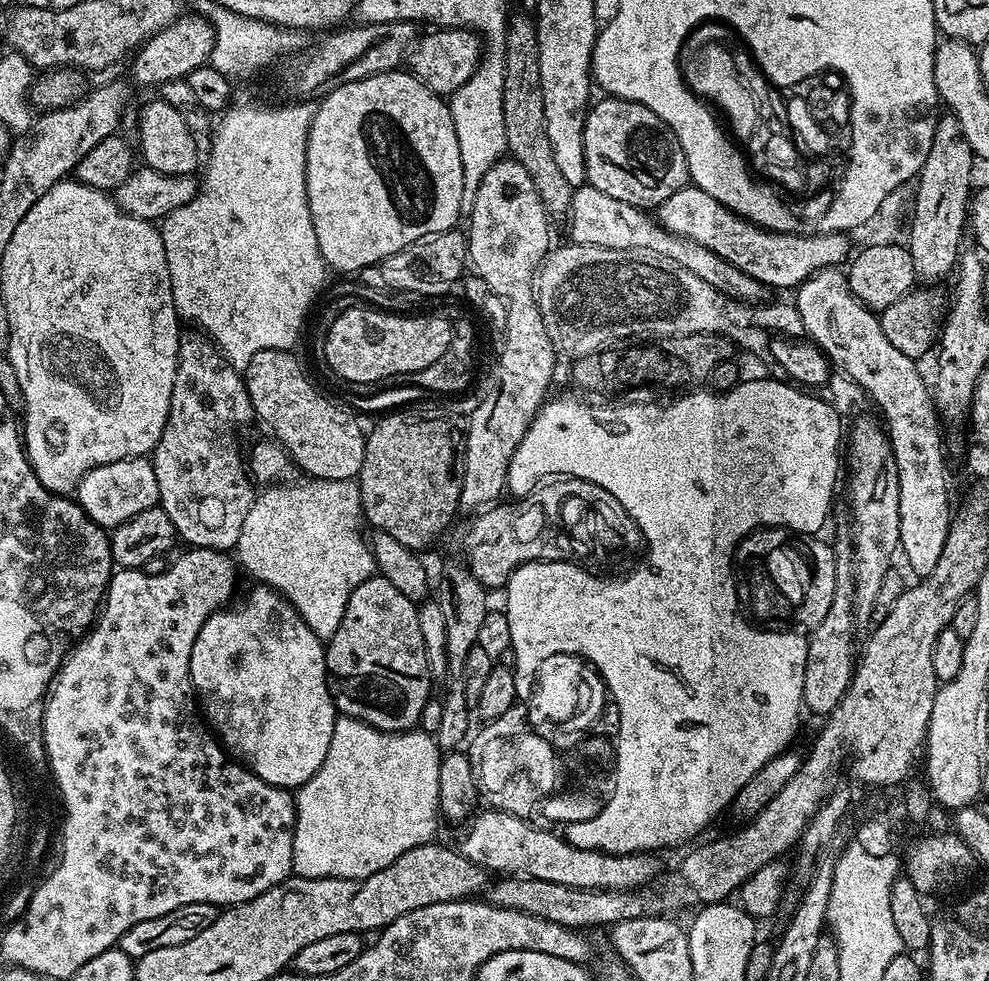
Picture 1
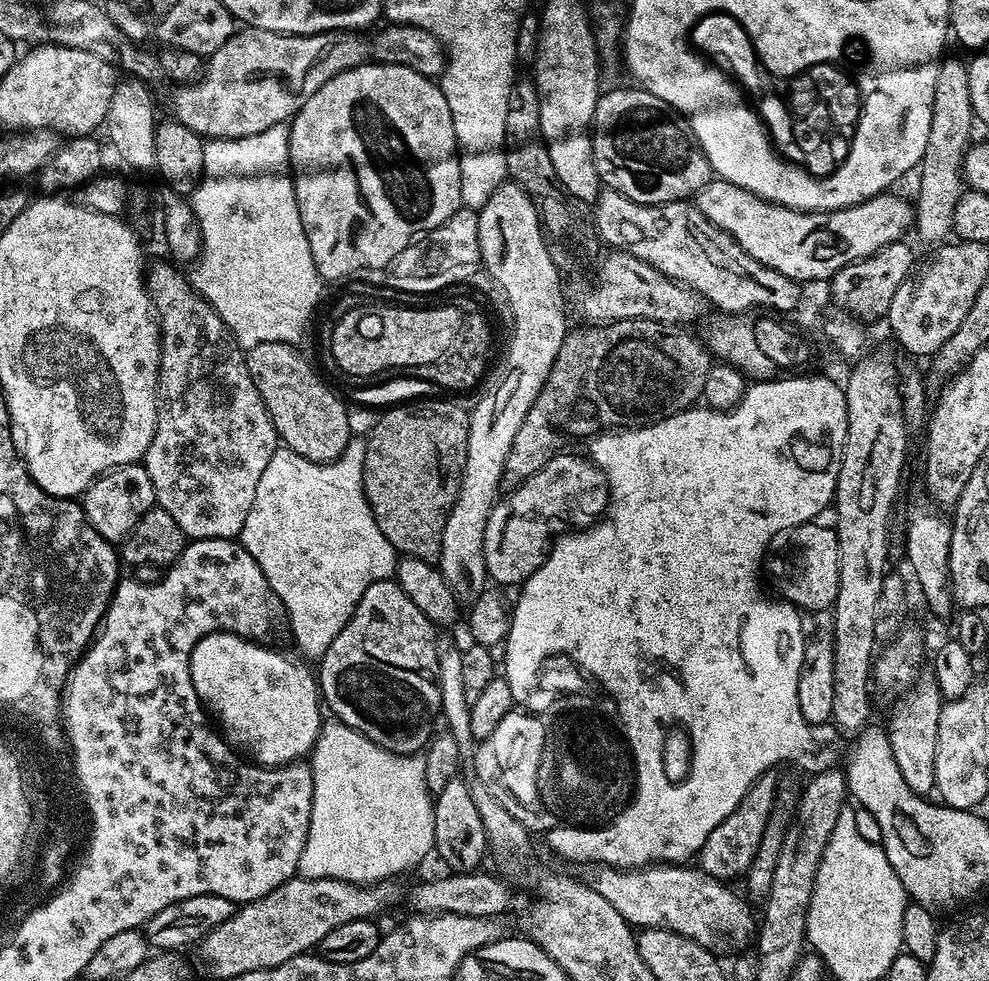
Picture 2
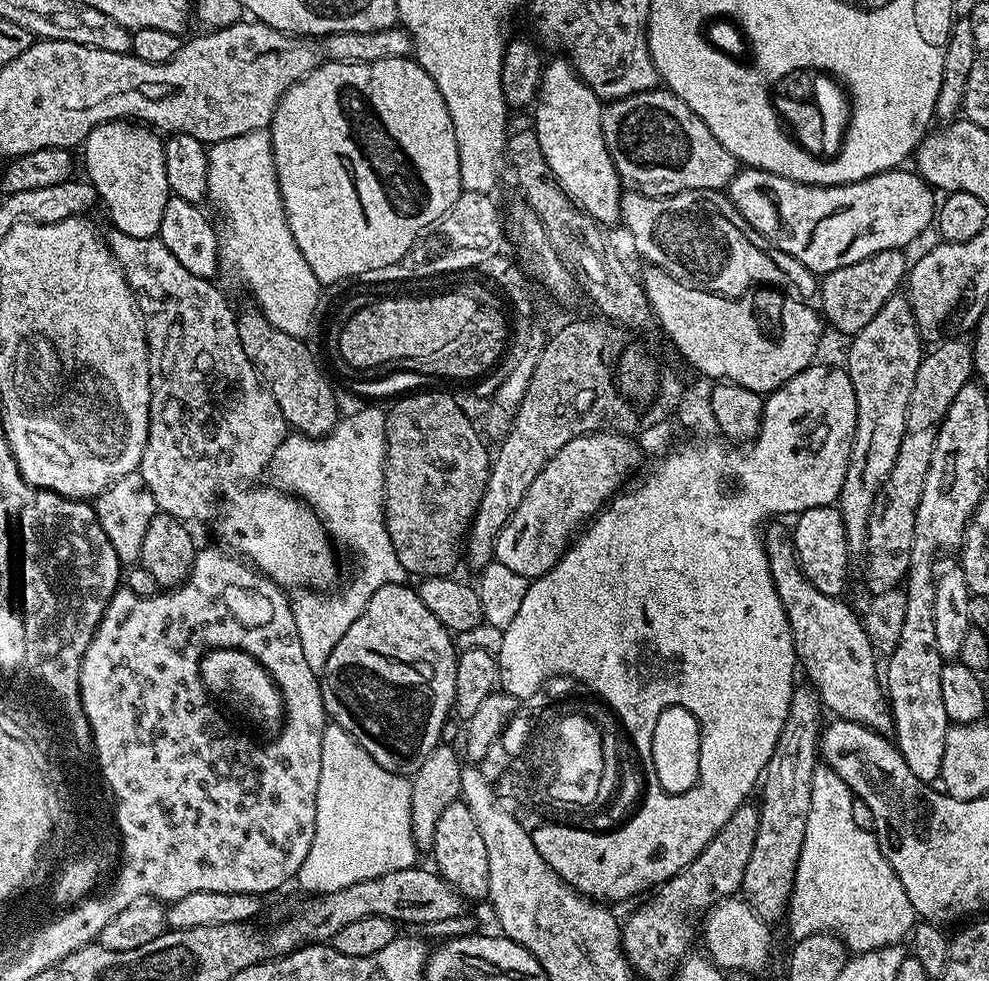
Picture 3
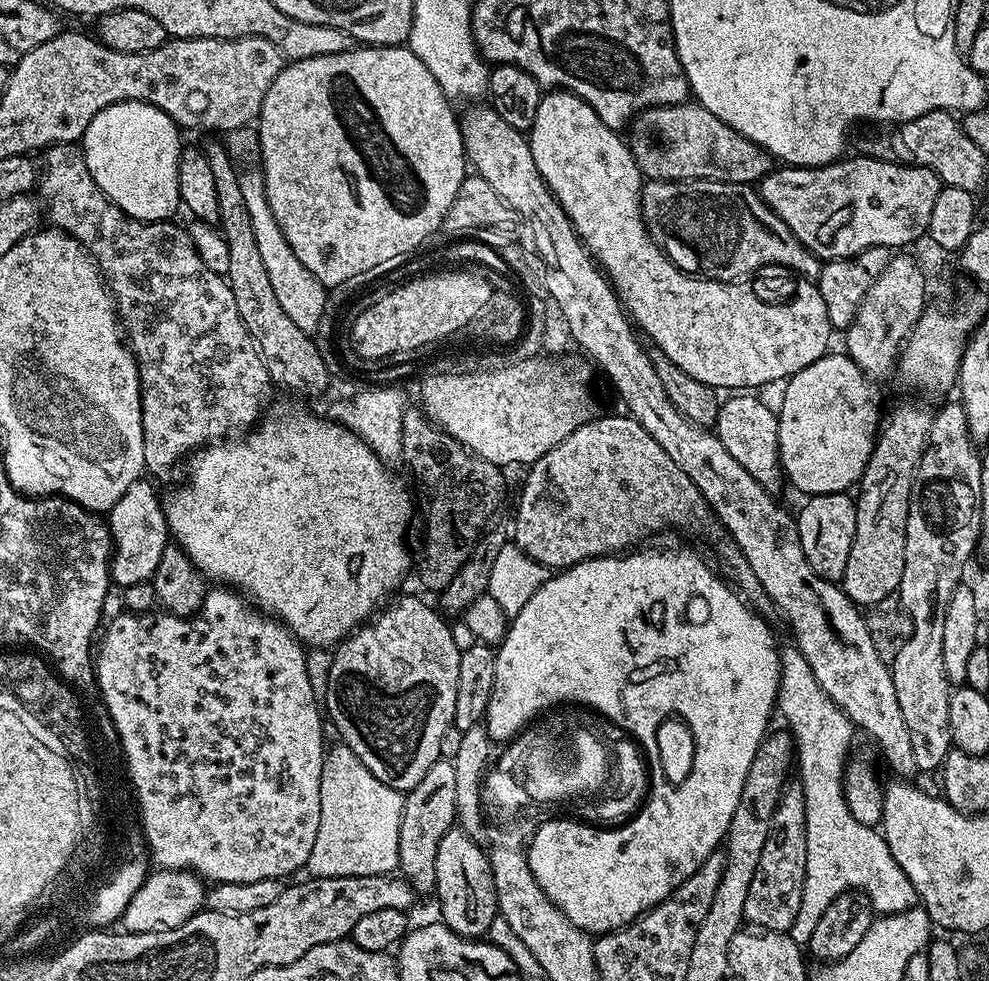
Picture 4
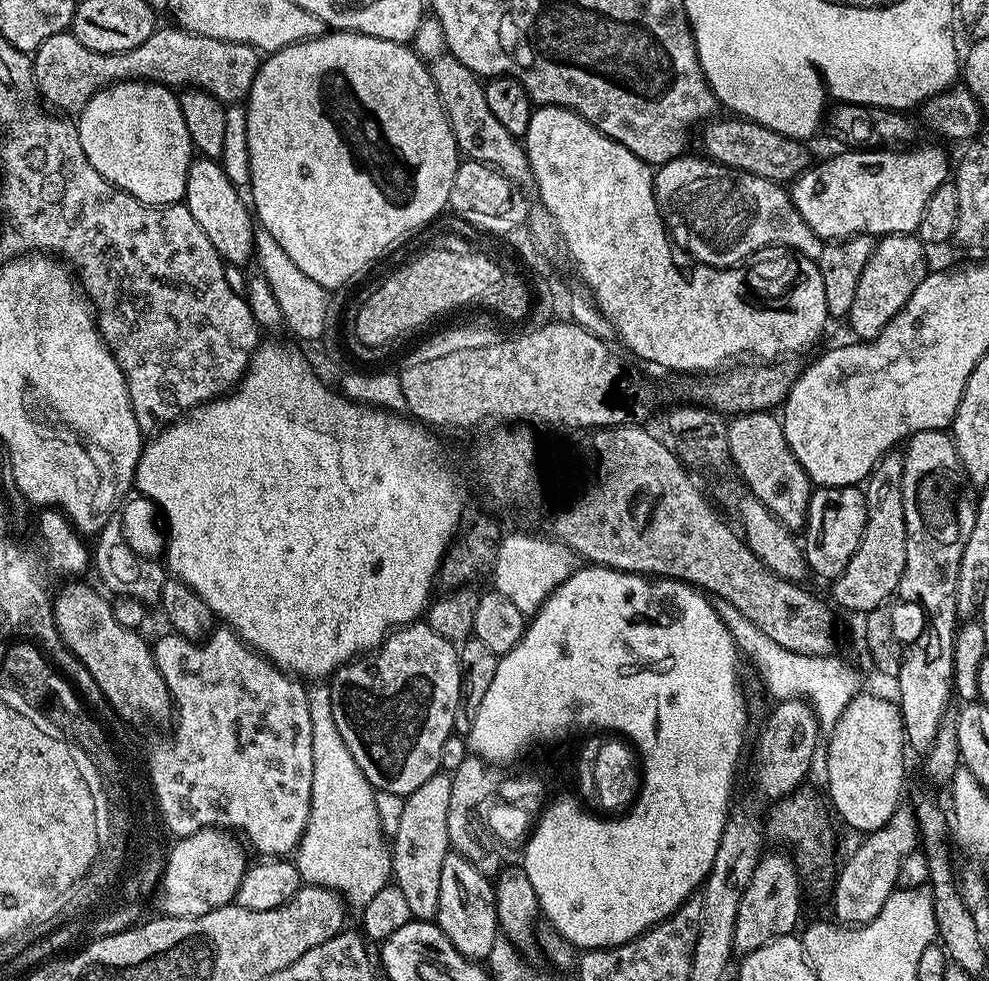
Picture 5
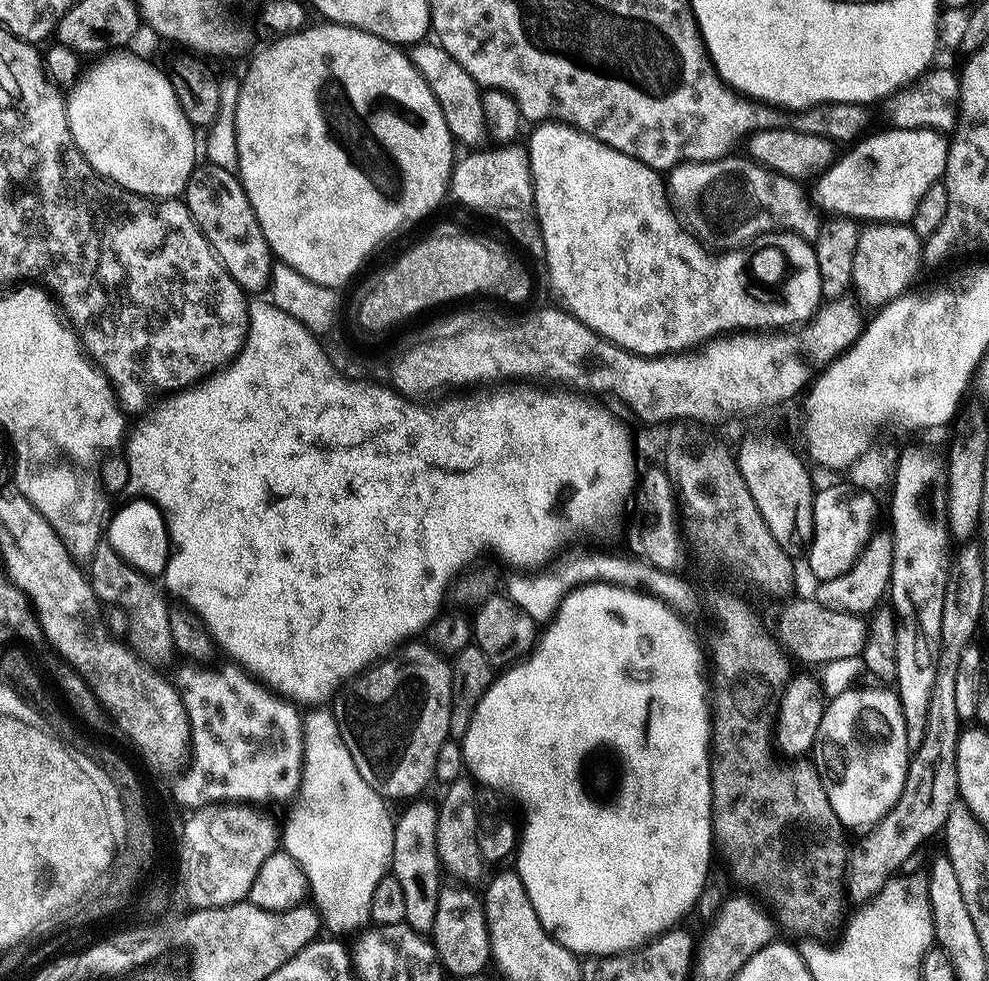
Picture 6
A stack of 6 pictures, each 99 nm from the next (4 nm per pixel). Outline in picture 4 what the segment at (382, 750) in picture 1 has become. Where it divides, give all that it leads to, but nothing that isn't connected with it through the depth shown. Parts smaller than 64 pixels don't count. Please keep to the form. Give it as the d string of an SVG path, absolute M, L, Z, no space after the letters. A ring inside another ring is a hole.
M343 742L324 753L320 787L320 825L314 850L306 865L309 877L383 876L400 867L398 830L402 826L404 796L378 782L364 763Z

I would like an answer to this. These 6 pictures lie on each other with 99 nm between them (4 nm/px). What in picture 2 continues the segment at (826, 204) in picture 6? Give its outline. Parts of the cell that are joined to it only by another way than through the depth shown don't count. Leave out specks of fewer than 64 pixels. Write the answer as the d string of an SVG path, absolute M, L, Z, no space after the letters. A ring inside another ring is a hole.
M719 178L696 193L696 209L714 226L730 234L758 262L786 274L797 282L812 279L831 281L833 274L855 260L866 258L888 244L897 243L904 231L913 227L914 208L900 196L881 194L836 212L799 212L781 204L771 204L752 192Z

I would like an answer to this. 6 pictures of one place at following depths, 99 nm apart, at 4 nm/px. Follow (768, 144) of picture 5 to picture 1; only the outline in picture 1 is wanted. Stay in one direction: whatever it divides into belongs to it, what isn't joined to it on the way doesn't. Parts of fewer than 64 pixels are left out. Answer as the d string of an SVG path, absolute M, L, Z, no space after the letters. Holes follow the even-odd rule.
M605 95L603 99L597 99L589 107L588 117L584 119L587 183L592 184L594 190L602 190L602 194L610 194L610 198L618 198L618 202L626 202L630 206L645 210L655 209L662 202L666 202L670 194L682 190L689 183L686 154L676 135L664 125L658 114L654 114L654 110L617 96Z

